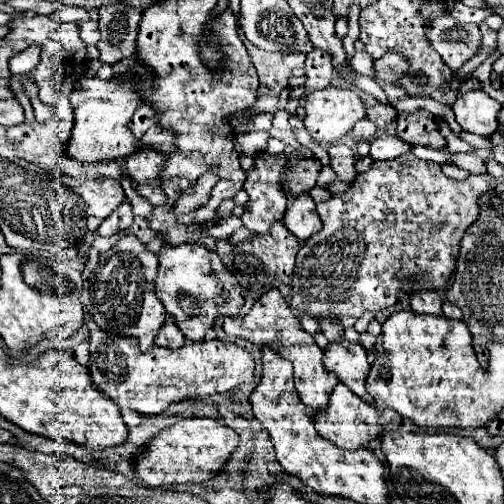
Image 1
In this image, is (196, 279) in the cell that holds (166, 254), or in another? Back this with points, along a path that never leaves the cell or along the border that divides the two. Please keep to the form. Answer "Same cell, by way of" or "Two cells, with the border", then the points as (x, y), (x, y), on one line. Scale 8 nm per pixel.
Same cell, by way of (187, 260)

